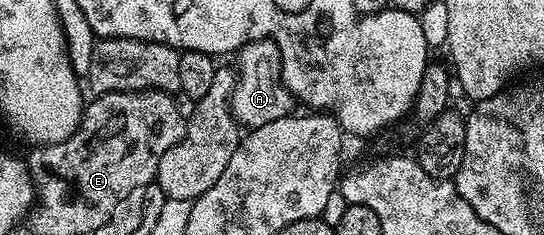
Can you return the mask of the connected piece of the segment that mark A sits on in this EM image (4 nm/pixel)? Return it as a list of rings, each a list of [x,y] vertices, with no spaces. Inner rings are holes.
[[[253,40],[236,53],[236,79],[230,91],[230,109],[243,129],[259,128],[295,111],[295,97],[282,82],[282,55],[273,40]]]

